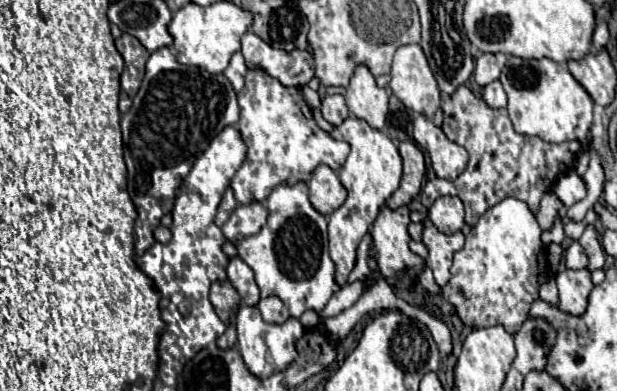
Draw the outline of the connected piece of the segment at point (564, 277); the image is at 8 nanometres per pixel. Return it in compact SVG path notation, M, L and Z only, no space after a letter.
M583 268L583 270L559 272L557 288L559 288L559 310L573 316L581 316L587 308L587 298L593 288L589 270Z

